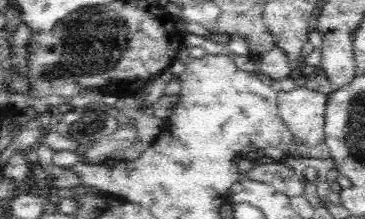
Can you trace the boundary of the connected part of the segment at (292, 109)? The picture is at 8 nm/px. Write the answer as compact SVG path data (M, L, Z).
M305 85L278 92L279 115L300 144L315 147L323 141L326 101L327 95Z

